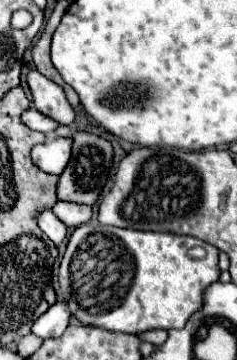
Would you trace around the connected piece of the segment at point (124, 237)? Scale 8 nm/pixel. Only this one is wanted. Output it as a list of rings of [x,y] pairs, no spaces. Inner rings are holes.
[[[84,223],[74,229],[58,269],[60,295],[68,307],[64,303],[54,303],[42,317],[34,321],[32,333],[38,335],[40,339],[60,337],[70,323],[70,313],[84,325],[100,327],[112,333],[138,335],[152,329],[166,329],[166,331],[182,329],[188,317],[200,309],[204,287],[218,281],[218,277],[220,277],[218,249],[196,237],[120,229],[100,223]]]

